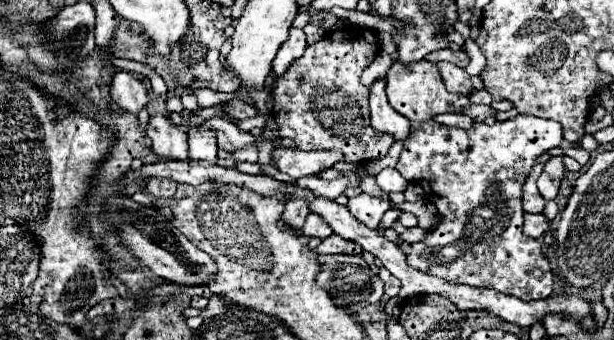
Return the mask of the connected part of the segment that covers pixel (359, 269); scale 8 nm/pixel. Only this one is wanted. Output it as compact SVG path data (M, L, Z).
M346 254L320 256L320 264L322 264L322 270L318 274L318 284L328 290L328 294L338 306L358 312L364 306L380 302L384 294L384 282L380 280L378 274L370 270L370 266L364 262L362 256L346 256Z

